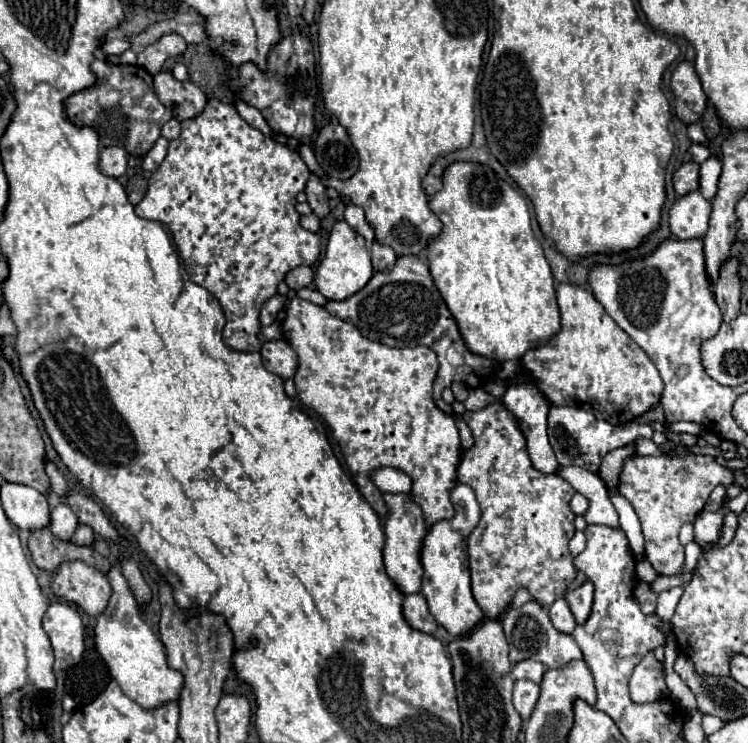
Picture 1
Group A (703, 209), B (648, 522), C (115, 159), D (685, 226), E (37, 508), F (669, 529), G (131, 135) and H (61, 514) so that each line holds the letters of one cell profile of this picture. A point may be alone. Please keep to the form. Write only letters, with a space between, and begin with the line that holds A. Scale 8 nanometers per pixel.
A D
B F
C
E
G
H

